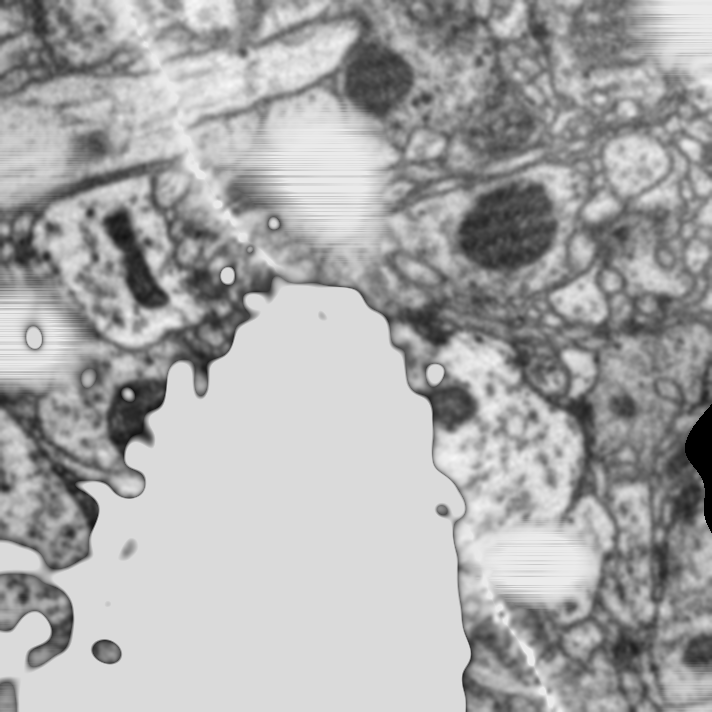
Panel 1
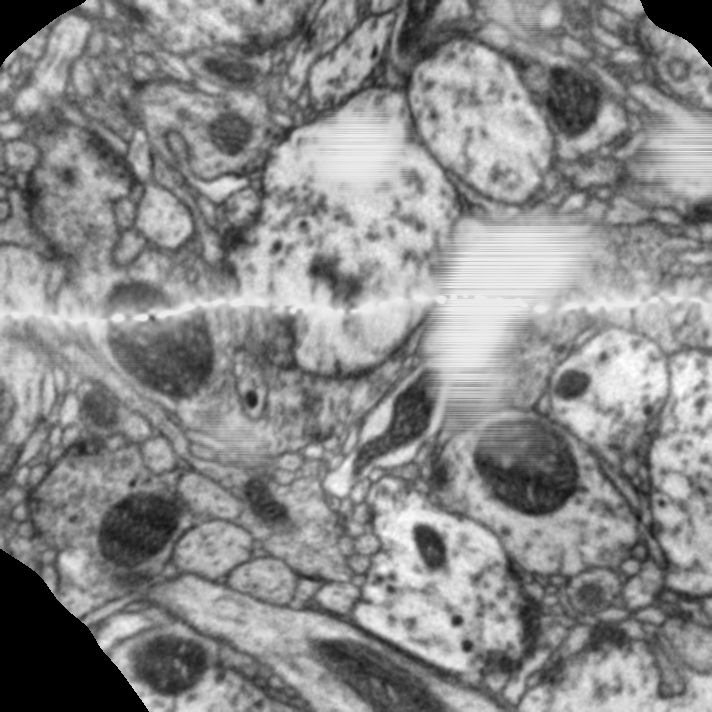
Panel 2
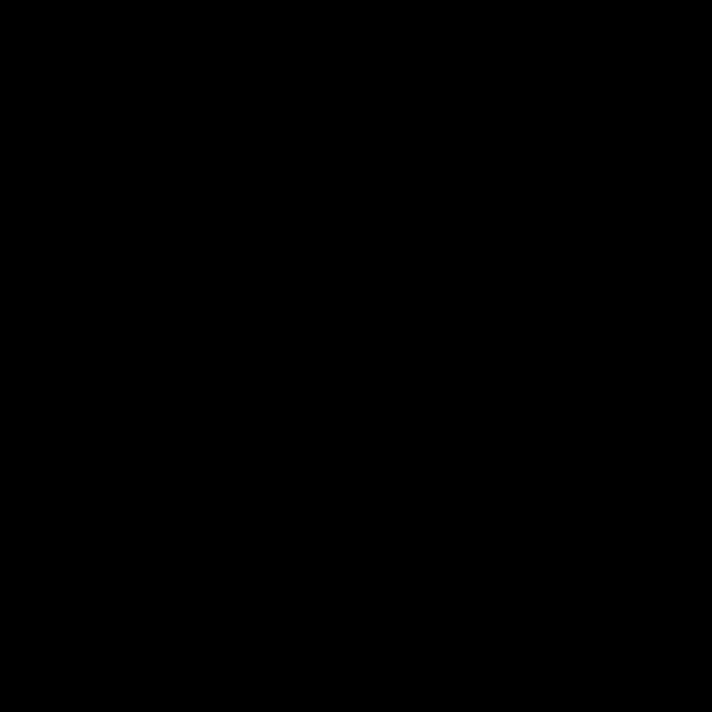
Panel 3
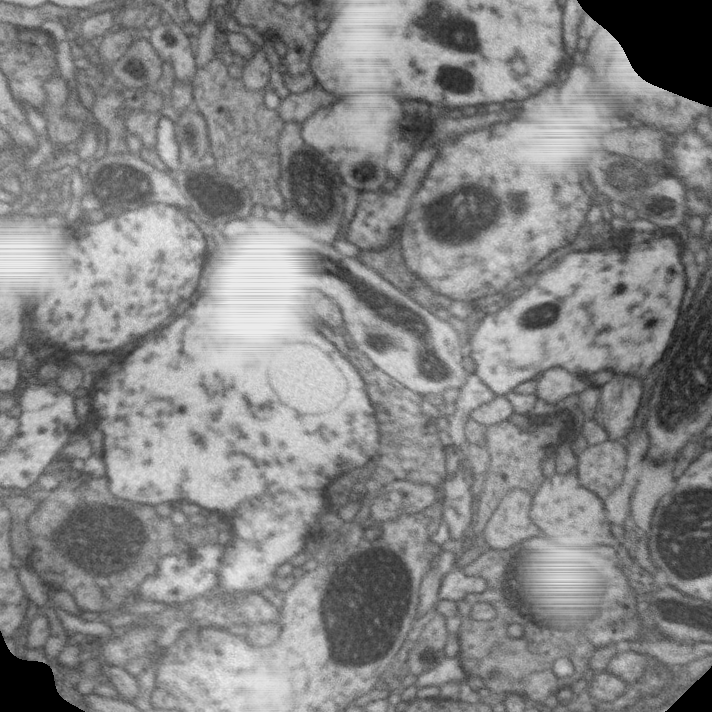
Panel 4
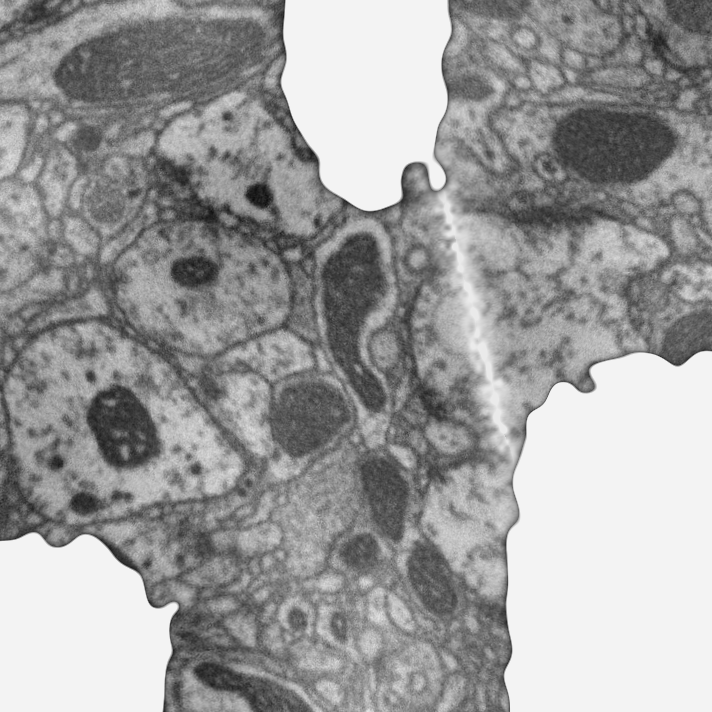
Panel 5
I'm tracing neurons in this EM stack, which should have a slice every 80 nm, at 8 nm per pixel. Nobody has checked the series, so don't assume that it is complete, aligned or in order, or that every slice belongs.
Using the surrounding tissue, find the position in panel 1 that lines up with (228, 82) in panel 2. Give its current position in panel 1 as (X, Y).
(674, 452)

